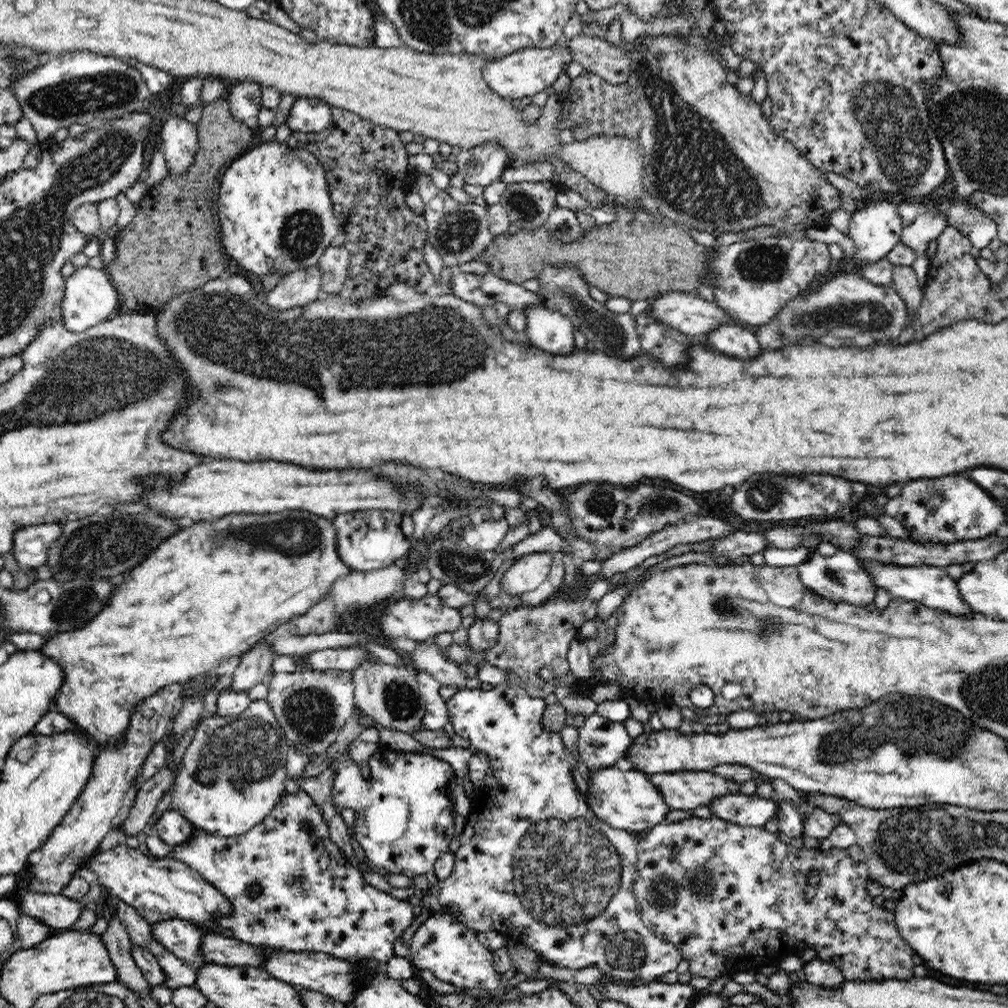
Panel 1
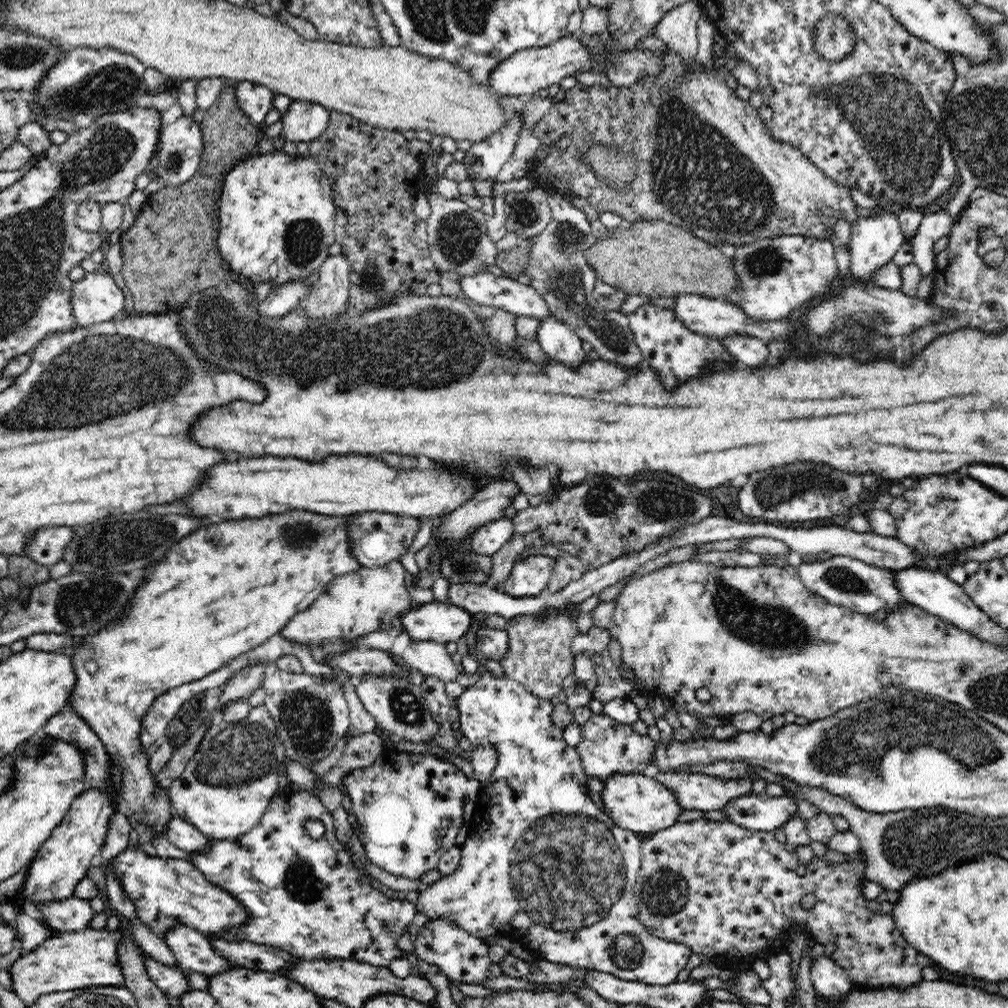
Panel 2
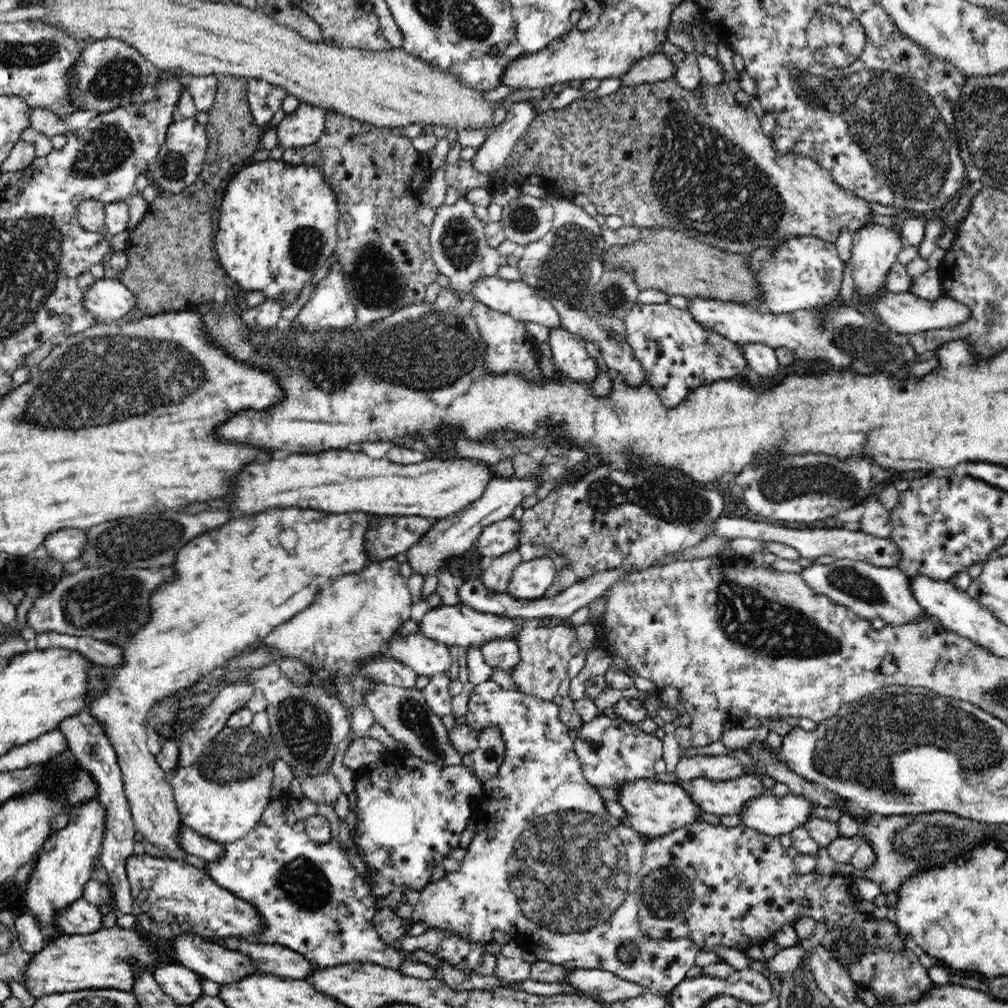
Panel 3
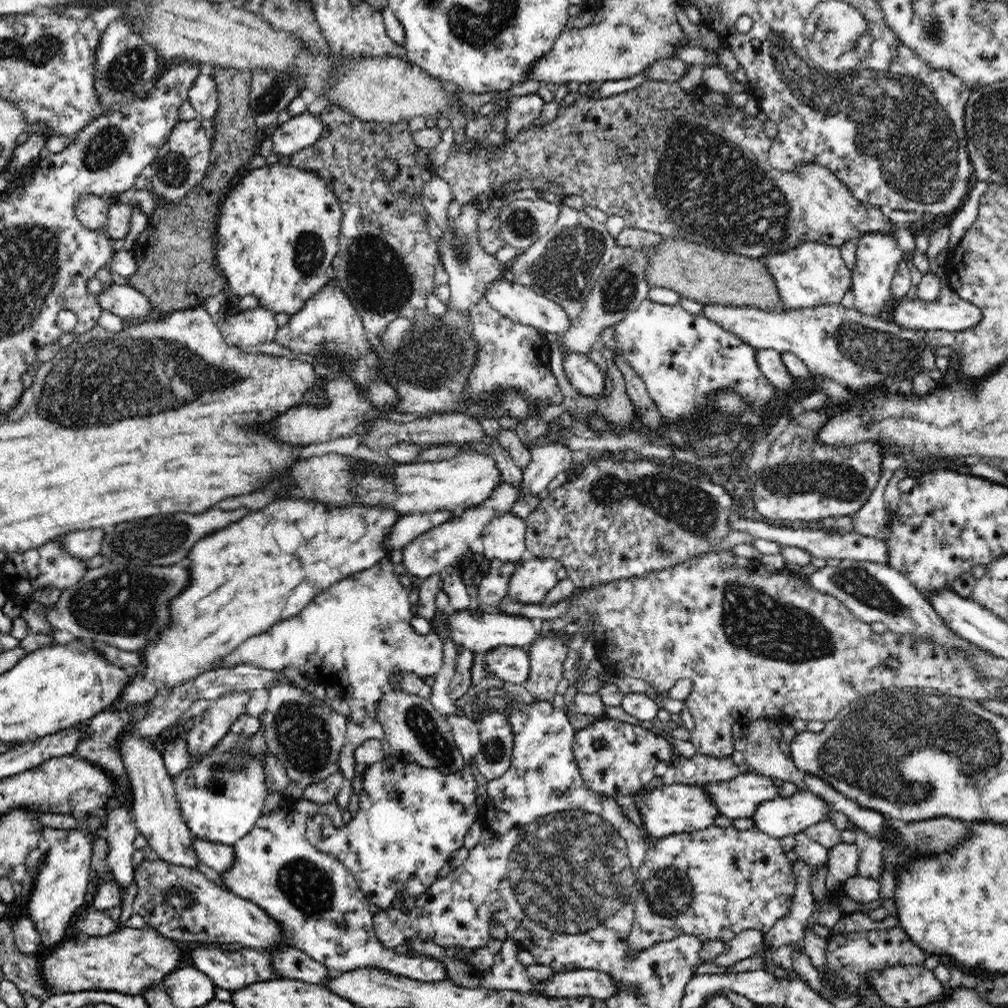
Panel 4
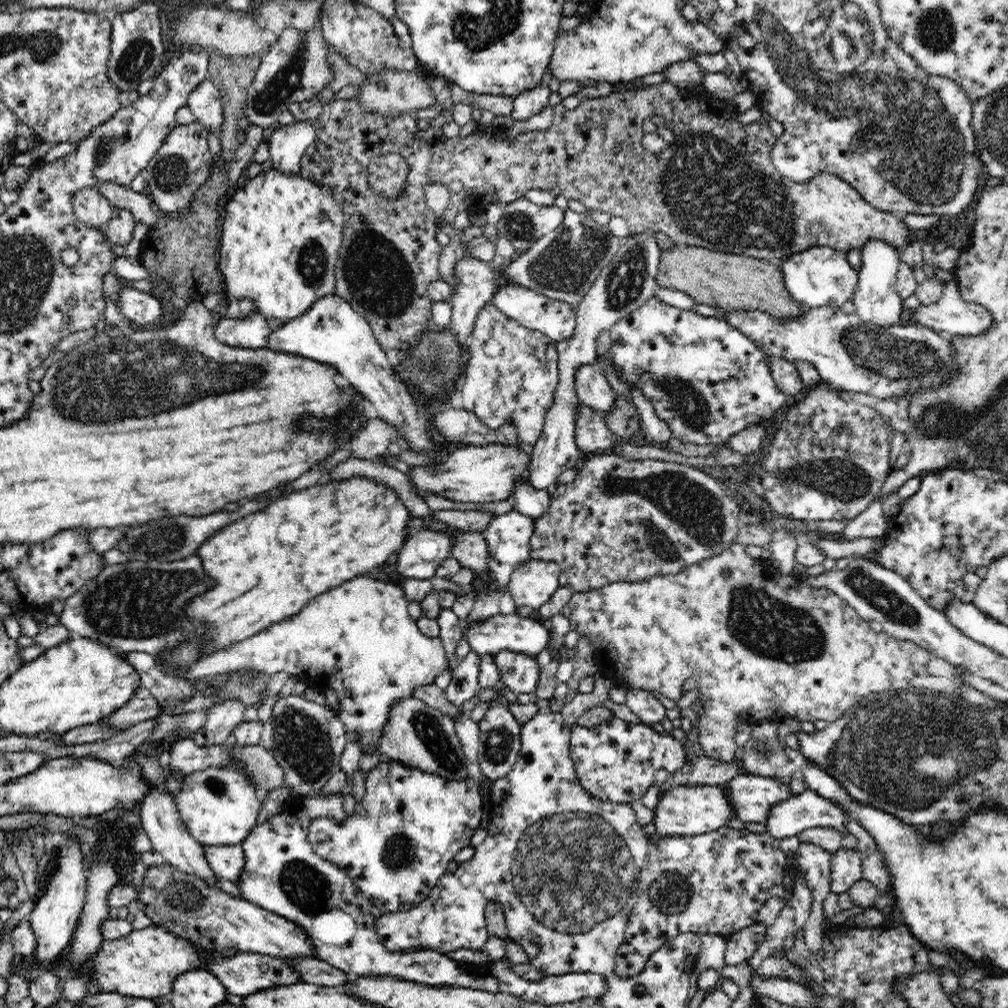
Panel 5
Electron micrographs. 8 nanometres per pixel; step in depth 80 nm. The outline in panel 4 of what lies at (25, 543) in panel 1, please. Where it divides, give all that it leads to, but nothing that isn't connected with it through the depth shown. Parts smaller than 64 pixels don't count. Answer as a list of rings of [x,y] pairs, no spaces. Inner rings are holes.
[[[104,529],[73,530],[59,536],[61,547],[74,558],[92,558],[99,554]]]

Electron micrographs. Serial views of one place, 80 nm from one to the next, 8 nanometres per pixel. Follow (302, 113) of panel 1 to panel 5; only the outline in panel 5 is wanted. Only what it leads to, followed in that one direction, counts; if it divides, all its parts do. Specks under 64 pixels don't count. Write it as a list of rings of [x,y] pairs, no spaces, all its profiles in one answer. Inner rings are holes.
[[[294,121],[278,128],[267,141],[273,169],[300,176],[302,156],[314,142],[314,134],[313,121]]]

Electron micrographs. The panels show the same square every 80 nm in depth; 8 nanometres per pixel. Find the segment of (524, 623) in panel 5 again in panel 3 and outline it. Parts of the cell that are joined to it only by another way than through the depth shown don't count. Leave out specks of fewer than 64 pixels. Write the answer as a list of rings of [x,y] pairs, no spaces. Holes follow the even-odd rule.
[[[458,603],[456,605],[439,605],[431,607],[419,620],[421,637],[438,640],[438,643],[450,646],[482,649],[489,642],[518,641],[523,632],[522,625],[516,626],[511,618],[502,615],[488,614],[474,610],[469,606]]]

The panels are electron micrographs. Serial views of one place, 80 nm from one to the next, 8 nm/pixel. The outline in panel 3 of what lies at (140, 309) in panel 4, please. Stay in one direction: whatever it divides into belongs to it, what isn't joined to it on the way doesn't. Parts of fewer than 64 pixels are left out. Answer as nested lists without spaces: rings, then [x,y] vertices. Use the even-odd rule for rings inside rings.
[[[95,278],[94,284],[86,290],[86,300],[84,300],[84,305],[88,307],[90,311],[94,314],[97,320],[106,320],[110,322],[113,321],[122,321],[122,318],[125,314],[128,314],[132,308],[135,308],[135,311],[139,308],[136,306],[136,298],[134,294],[118,281],[110,278]]]

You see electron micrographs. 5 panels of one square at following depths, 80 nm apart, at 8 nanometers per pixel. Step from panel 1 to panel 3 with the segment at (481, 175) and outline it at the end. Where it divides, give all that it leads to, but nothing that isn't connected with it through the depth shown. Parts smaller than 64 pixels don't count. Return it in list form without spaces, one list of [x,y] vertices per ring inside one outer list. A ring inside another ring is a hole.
[[[522,100],[514,103],[508,110],[507,115],[501,123],[490,130],[478,148],[476,155],[472,158],[472,167],[478,173],[494,173],[498,171],[511,156],[516,142],[528,130],[534,117],[532,100]]]

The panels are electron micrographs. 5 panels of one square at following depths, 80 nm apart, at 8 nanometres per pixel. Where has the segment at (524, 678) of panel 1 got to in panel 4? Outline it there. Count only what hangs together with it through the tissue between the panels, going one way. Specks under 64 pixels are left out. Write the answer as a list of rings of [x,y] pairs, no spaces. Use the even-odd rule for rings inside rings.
[[[552,632],[550,636],[540,636],[538,640],[534,640],[534,646],[526,648],[525,652],[530,657],[530,675],[525,682],[525,687],[528,692],[537,701],[553,702],[556,694],[556,688],[558,682],[562,680],[562,676],[565,674],[564,661],[569,651],[566,645],[566,639],[568,637],[563,635],[562,632]]]

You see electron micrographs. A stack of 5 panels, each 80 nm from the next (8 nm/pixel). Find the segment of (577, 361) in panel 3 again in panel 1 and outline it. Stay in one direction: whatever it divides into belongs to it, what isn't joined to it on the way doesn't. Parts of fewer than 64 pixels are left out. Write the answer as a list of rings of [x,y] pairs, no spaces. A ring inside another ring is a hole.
[[[546,305],[526,310],[526,334],[535,347],[547,353],[570,356],[576,352],[574,323],[562,311],[548,309]]]

